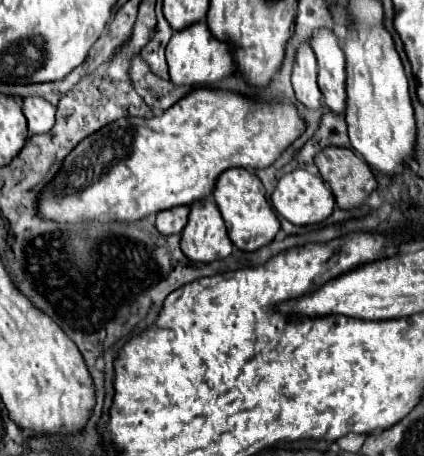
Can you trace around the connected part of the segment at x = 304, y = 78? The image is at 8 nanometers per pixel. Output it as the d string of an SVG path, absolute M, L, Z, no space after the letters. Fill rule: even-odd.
M301 45L293 65L293 89L299 103L317 111L321 107L321 91L317 85L317 59L309 45Z

